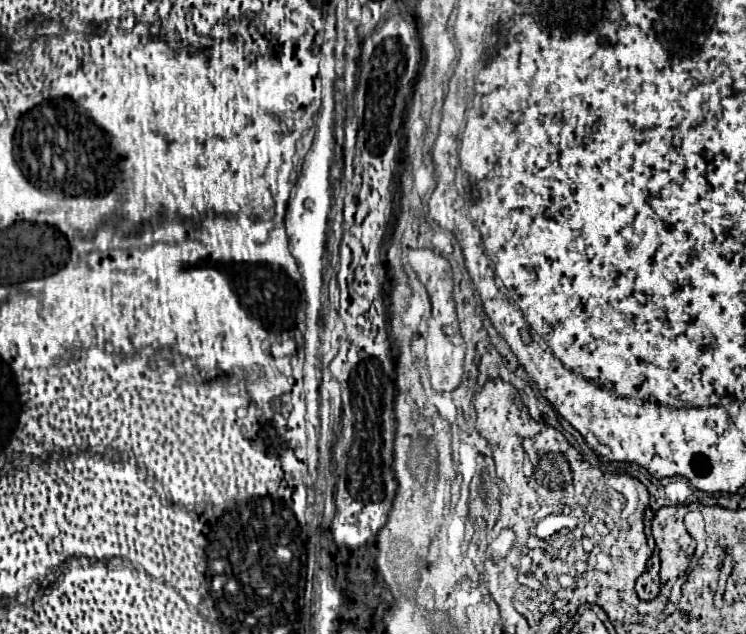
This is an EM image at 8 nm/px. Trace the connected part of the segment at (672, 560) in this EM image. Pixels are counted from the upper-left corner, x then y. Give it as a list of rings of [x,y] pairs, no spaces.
[[[687,505],[678,507],[662,507],[652,519],[652,535],[660,549],[660,595],[658,599],[666,599],[674,581],[686,571],[692,555],[694,555],[694,539],[682,523],[682,517],[688,511]]]

